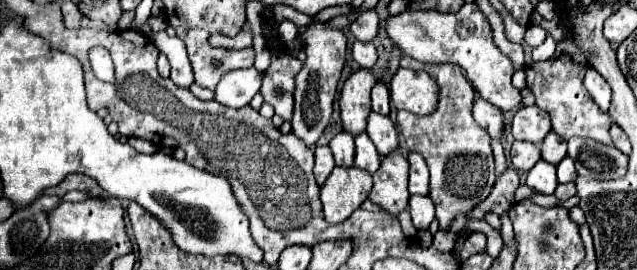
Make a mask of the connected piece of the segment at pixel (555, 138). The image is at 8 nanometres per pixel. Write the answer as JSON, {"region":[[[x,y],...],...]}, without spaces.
{"region":[[[573,47],[571,53],[561,53],[559,59],[551,57],[545,63],[531,63],[531,67],[527,69],[527,87],[531,87],[533,95],[537,97],[537,105],[551,115],[551,125],[557,133],[555,135],[551,131],[541,143],[541,159],[545,159],[547,163],[557,165],[567,155],[567,141],[571,137],[589,137],[597,143],[613,145],[609,137],[611,117],[599,107],[595,107],[595,101],[591,99],[591,95],[587,95],[587,89],[583,87],[585,69],[587,59],[579,55],[579,47]]]}

